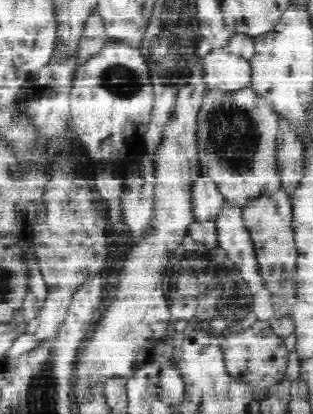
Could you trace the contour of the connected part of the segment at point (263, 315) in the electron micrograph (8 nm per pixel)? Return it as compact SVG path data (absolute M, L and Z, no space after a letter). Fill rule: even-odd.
M226 203L223 206L220 216L216 219L216 226L218 226L218 240L220 240L220 248L226 250L226 256L230 262L234 262L236 270L240 270L240 282L244 282L244 286L248 286L248 298L254 296L254 314L258 316L258 320L268 320L274 316L274 308L272 308L272 300L270 300L270 292L264 286L264 280L258 272L258 260L256 260L256 250L252 246L252 238L244 226L243 207L232 206ZM246 280L246 282L244 281Z

